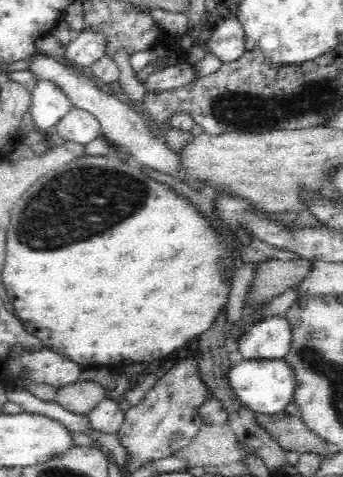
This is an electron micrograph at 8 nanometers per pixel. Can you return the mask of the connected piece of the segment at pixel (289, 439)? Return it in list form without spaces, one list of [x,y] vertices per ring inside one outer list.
[[[281,411],[274,415],[255,413],[255,423],[265,429],[271,438],[286,451],[318,452],[322,458],[327,455],[327,441],[311,432],[299,416]]]

